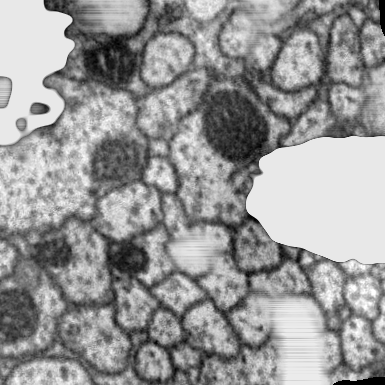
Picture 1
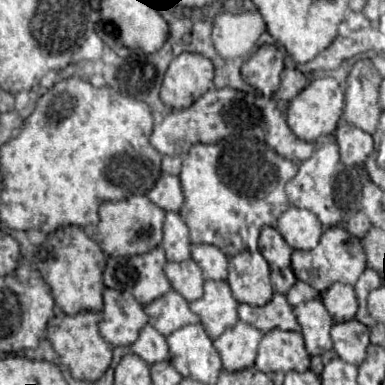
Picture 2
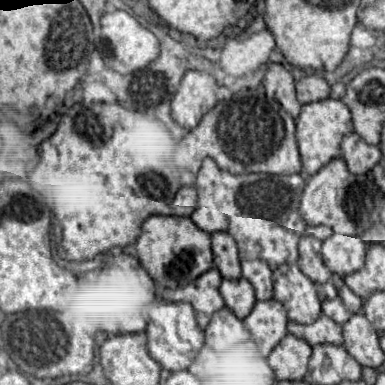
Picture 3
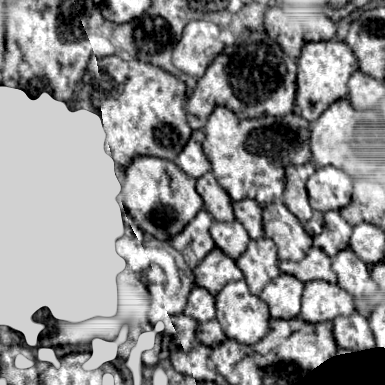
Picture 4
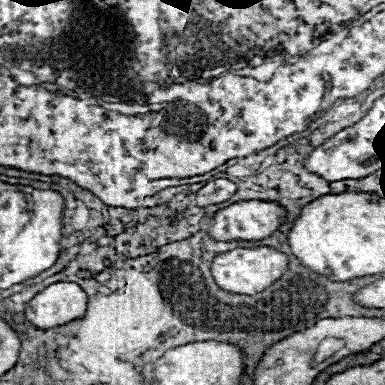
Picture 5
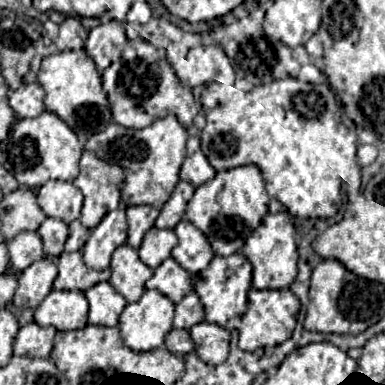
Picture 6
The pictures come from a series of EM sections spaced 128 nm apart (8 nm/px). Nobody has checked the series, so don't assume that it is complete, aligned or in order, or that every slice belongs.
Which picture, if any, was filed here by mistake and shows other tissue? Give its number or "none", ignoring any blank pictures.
5

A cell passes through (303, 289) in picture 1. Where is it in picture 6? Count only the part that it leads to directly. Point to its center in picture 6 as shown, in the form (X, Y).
(72, 274)

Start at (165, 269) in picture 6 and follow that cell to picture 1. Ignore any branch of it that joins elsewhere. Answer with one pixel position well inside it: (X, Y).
(177, 292)

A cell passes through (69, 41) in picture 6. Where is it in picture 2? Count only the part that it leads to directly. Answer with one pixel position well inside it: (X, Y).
(294, 81)

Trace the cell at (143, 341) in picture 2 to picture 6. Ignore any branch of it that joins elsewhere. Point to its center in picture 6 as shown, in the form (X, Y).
(189, 311)

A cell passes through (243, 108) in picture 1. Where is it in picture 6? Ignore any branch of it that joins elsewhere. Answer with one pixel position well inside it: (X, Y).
(152, 157)

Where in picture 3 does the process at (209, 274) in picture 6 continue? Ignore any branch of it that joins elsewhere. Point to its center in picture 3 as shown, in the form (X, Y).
(167, 356)

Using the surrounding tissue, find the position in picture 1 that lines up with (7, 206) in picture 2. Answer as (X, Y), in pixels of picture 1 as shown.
(8, 208)

